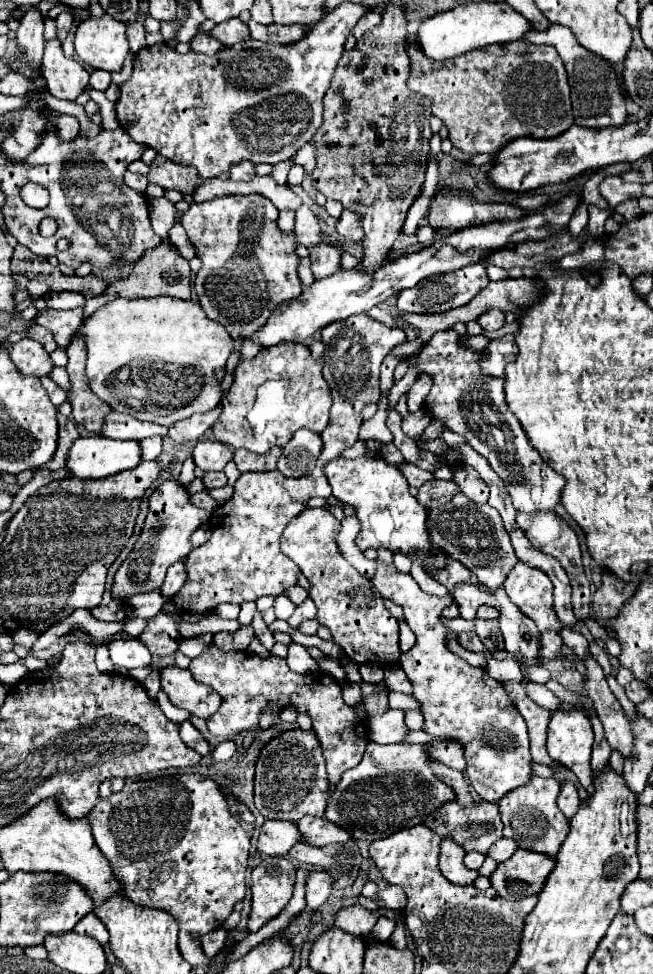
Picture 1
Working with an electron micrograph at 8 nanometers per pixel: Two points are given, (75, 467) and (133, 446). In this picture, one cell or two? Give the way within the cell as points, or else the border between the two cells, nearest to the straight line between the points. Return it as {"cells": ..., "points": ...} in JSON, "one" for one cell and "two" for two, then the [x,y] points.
{"cells":"one","points":[[98,459]]}

